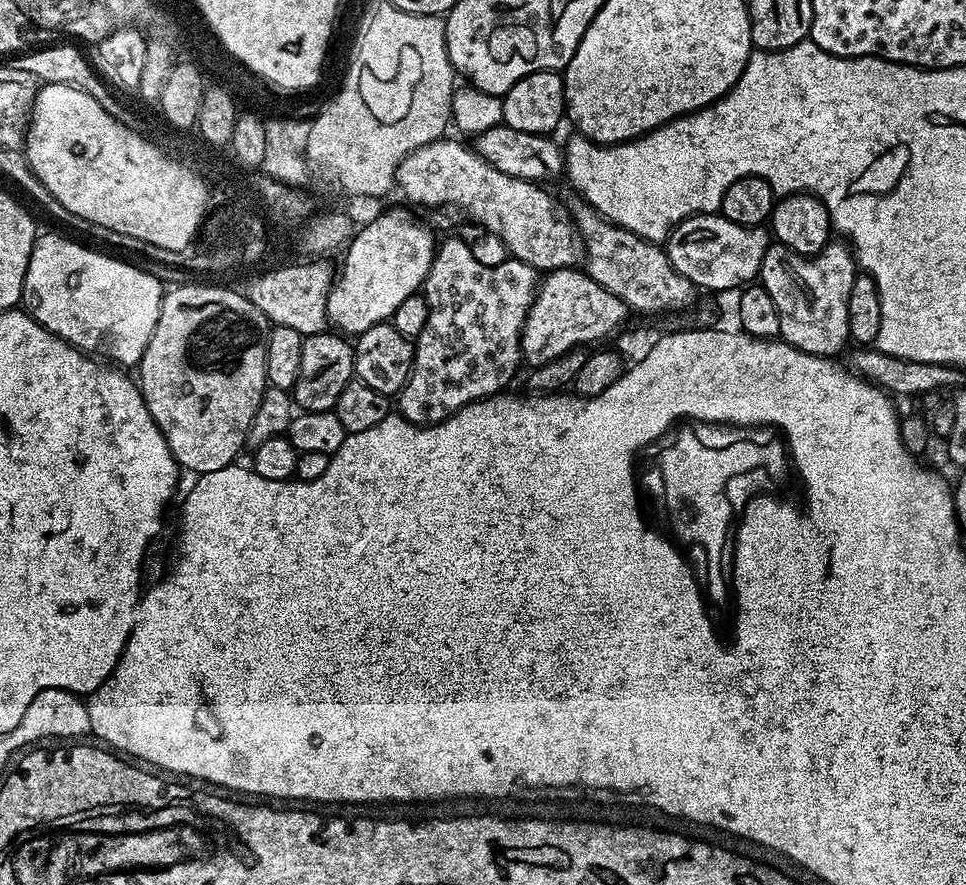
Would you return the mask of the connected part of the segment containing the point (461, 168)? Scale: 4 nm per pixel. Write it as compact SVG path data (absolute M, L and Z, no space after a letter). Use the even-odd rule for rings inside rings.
M441 138L434 143L427 144L424 147L420 147L416 151L412 151L406 159L396 168L396 186L402 190L403 194L412 202L416 204L422 204L424 206L450 206L452 208L462 208L478 225L483 231L488 231L494 233L494 235L499 236L500 239L505 244L506 249L508 250L509 255L518 261L526 262L527 265L536 269L538 272L549 272L554 269L566 268L566 267L575 267L584 256L583 253L583 244L580 237L577 234L577 230L569 213L558 204L556 204L551 196L542 188L541 185L538 185L535 181L528 181L522 179L516 179L513 176L508 174L502 174L500 170L494 170L493 167L489 164L483 163L479 156L472 151L469 147L468 149L464 148L462 145L448 140L449 138Z

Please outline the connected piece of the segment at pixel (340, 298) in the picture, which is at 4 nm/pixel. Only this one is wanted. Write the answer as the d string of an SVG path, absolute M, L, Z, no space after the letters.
M392 208L374 217L346 245L344 265L341 268L339 266L332 288L328 291L329 325L356 338L360 333L370 330L370 326L391 321L391 316L415 292L417 295L421 291L437 247L437 241L432 241L431 230L411 220L400 208Z

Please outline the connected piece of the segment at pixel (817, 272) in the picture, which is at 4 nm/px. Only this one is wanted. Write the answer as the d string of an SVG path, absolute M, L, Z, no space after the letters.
M772 242L768 245L760 267L758 284L773 299L780 323L779 335L784 343L793 344L798 350L815 356L835 357L835 352L842 351L844 343L849 343L850 340L846 322L846 302L850 302L850 286L854 286L858 265L853 249L847 243L839 243L828 243L816 256L799 256L784 244Z

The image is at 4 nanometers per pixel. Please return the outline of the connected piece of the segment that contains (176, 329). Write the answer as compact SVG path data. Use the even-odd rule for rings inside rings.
M184 284L181 288L172 288L163 293L158 322L154 326L154 334L146 346L144 356L138 365L138 387L154 422L160 428L160 432L166 438L168 449L172 451L177 465L181 469L189 468L192 474L203 474L210 470L222 470L227 464L233 463L240 451L245 451L247 431L254 420L254 414L258 411L259 403L262 402L263 394L269 387L268 375L266 374L266 346L268 345L268 333L270 323L262 310L254 306L248 300L243 291L235 292L232 288L215 288L212 284Z

